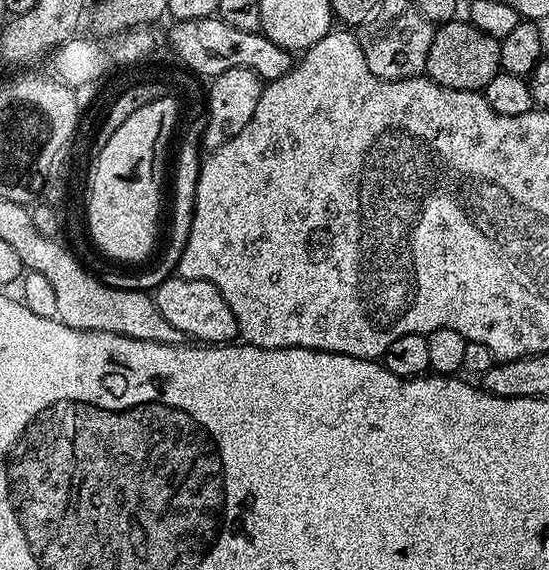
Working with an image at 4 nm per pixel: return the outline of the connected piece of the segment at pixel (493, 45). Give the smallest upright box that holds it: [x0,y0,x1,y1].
[426,19,501,91]

